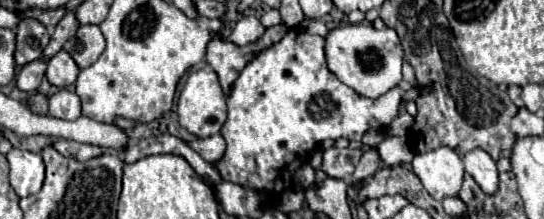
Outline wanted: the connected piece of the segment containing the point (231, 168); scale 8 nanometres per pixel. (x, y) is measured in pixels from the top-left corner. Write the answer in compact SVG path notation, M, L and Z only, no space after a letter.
M289 30L283 40L277 44L261 50L253 60L247 62L247 66L241 70L239 78L233 82L231 92L227 94L227 108L229 116L227 122L221 128L221 136L227 142L223 158L219 158L213 166L219 170L221 178L227 182L241 184L245 188L265 192L273 196L279 196L283 190L287 190L293 184L295 172L309 160L311 152L327 138L347 138L347 140L361 140L363 134L369 128L387 128L389 122L397 116L397 108L401 100L415 100L421 94L421 90L395 86L385 94L385 100L369 100L361 94L355 94L349 86L343 86L327 70L327 60L323 54L323 38L311 36L305 30Z

